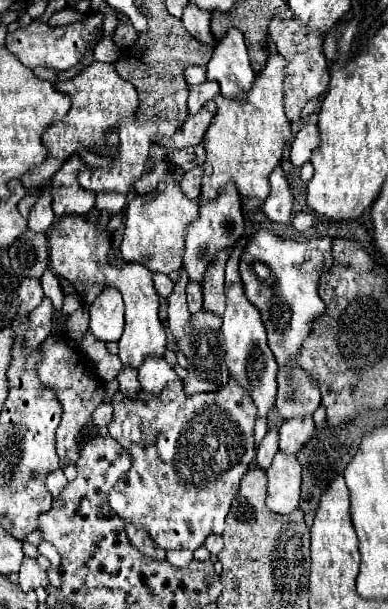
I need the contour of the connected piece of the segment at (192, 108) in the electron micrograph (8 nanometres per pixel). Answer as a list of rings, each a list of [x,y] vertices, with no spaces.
[[[205,81],[203,85],[191,87],[191,91],[189,91],[189,115],[195,115],[205,105],[205,101],[213,99],[217,93],[219,93],[219,85],[211,83],[211,81]]]

